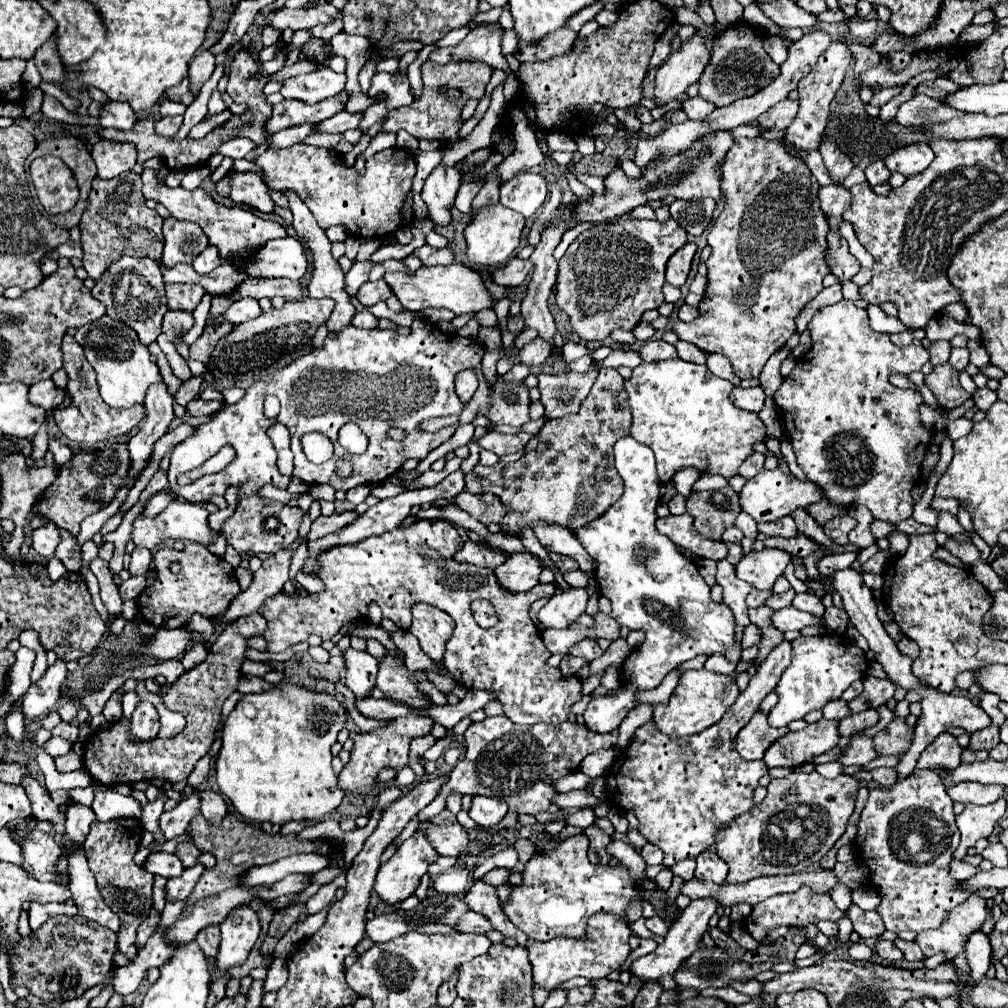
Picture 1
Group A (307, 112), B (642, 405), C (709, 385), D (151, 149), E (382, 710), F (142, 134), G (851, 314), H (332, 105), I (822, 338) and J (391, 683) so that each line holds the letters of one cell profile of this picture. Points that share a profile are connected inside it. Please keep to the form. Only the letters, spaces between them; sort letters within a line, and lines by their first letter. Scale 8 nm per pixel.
A H
B C
D F
E
G I
J

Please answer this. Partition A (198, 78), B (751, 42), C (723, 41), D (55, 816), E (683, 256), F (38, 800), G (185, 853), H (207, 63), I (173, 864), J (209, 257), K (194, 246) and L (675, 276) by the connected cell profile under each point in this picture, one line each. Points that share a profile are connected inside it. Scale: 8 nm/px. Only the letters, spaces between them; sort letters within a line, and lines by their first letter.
A H
B C
D F
E L
G
I
J
K

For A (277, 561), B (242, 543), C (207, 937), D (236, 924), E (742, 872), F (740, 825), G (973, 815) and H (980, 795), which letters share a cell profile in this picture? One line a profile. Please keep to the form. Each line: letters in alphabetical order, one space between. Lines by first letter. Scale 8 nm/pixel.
A
B
C
D
E F
G
H

